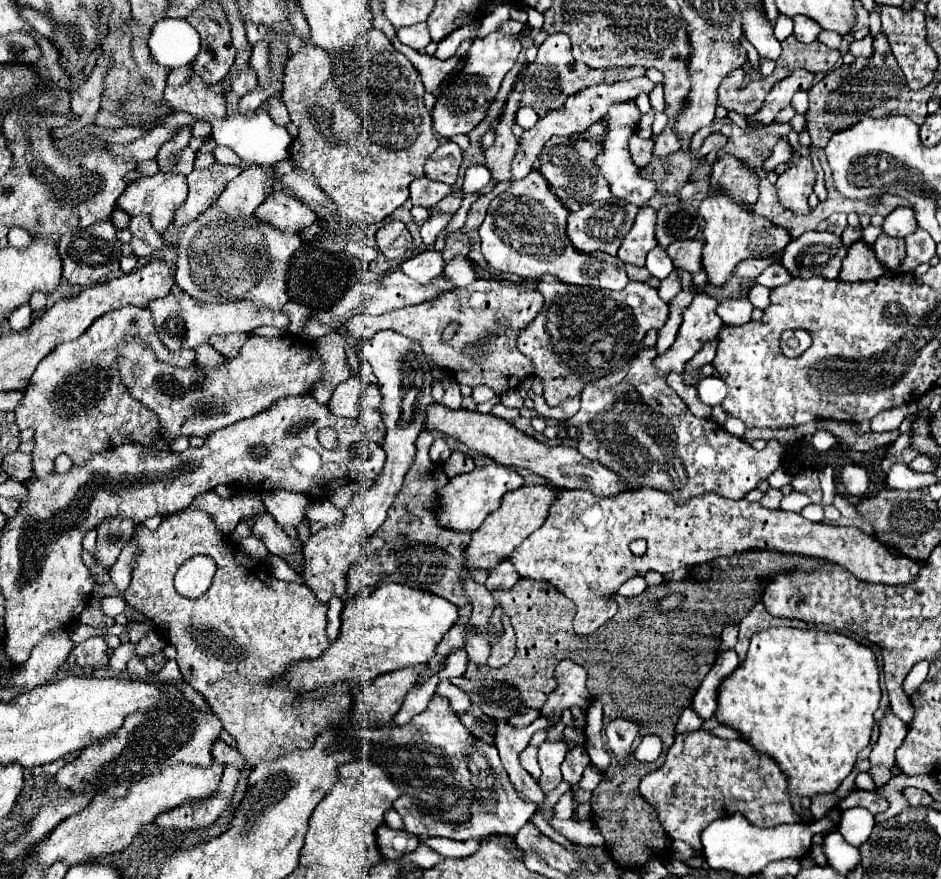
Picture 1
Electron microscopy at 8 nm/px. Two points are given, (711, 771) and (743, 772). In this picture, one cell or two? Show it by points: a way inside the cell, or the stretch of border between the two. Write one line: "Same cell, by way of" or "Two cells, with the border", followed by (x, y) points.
Same cell, by way of (727, 769)

